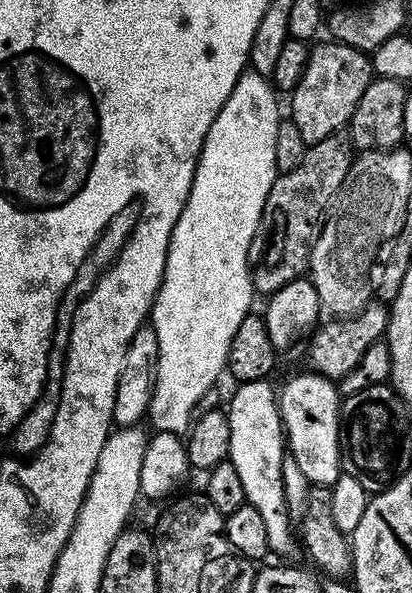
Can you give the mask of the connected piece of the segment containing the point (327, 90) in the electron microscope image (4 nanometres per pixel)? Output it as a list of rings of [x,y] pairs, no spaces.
[[[326,39],[323,45],[317,45],[311,48],[304,75],[300,75],[300,83],[296,83],[288,97],[289,120],[300,127],[300,135],[304,135],[307,146],[315,145],[320,139],[349,126],[356,103],[360,103],[360,95],[364,95],[364,87],[368,87],[372,79],[371,58],[356,47],[348,47],[333,39]]]

